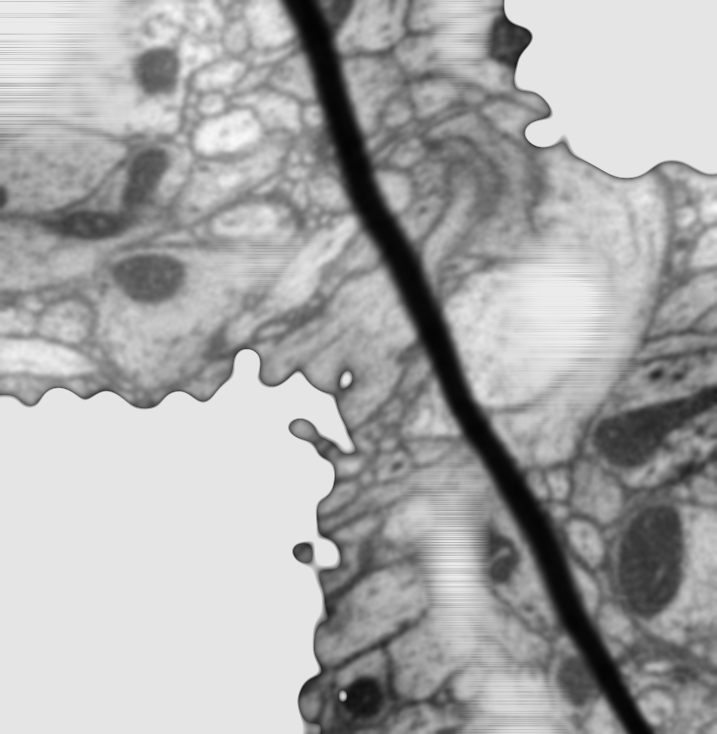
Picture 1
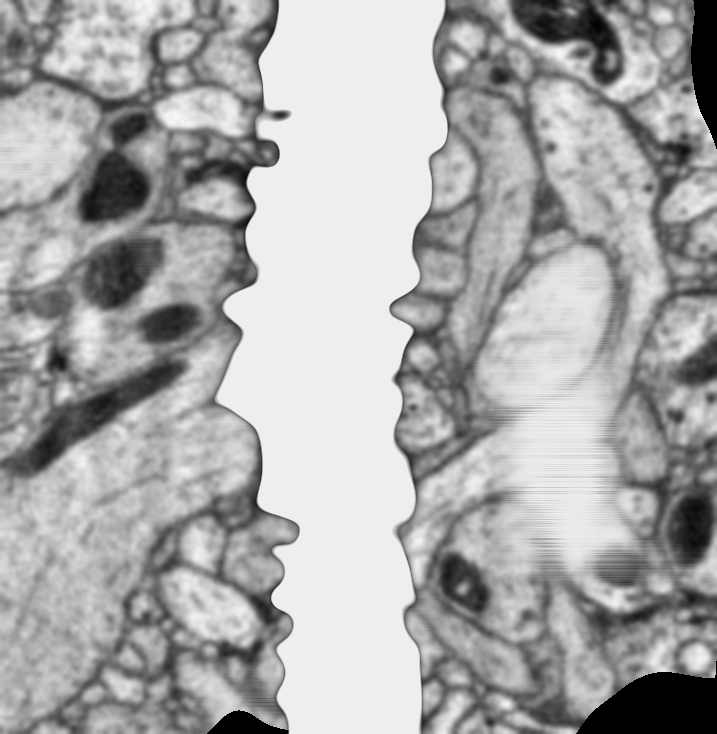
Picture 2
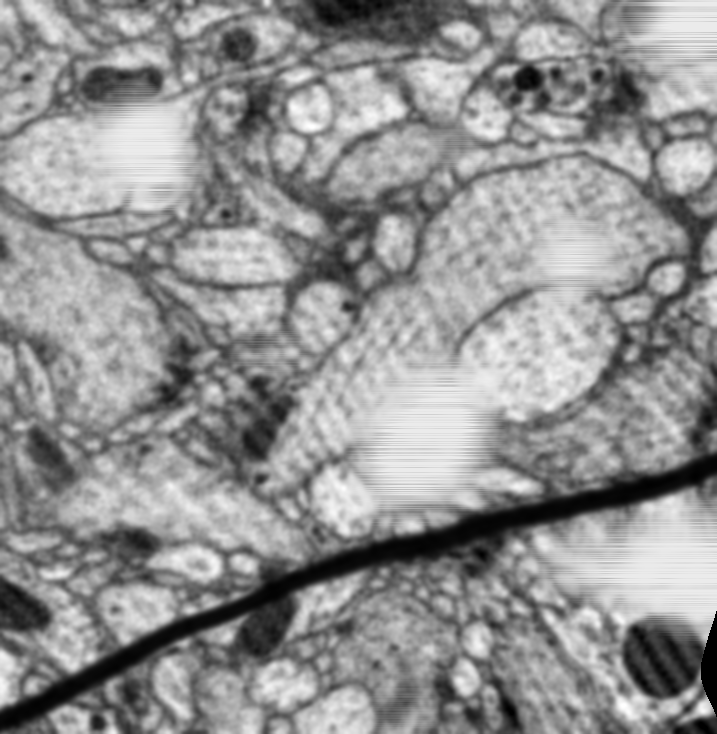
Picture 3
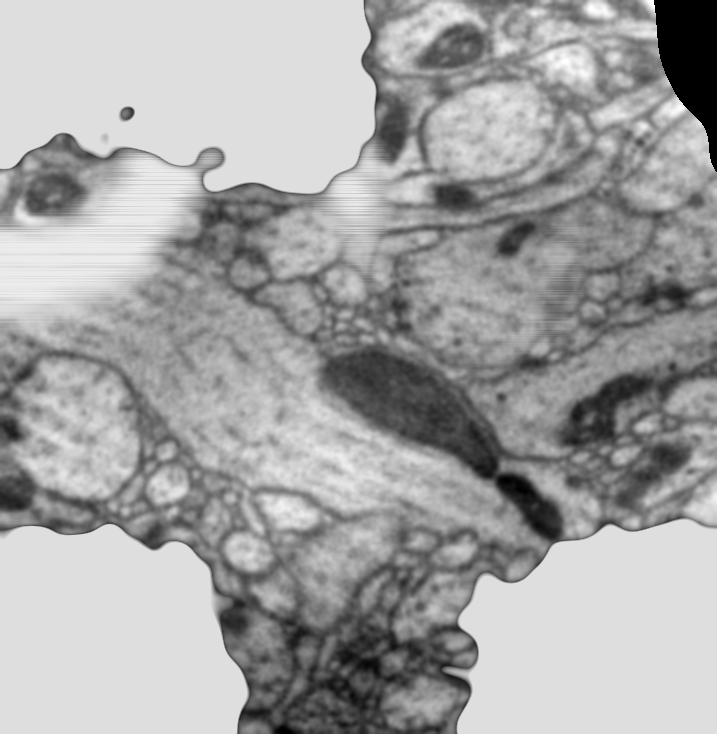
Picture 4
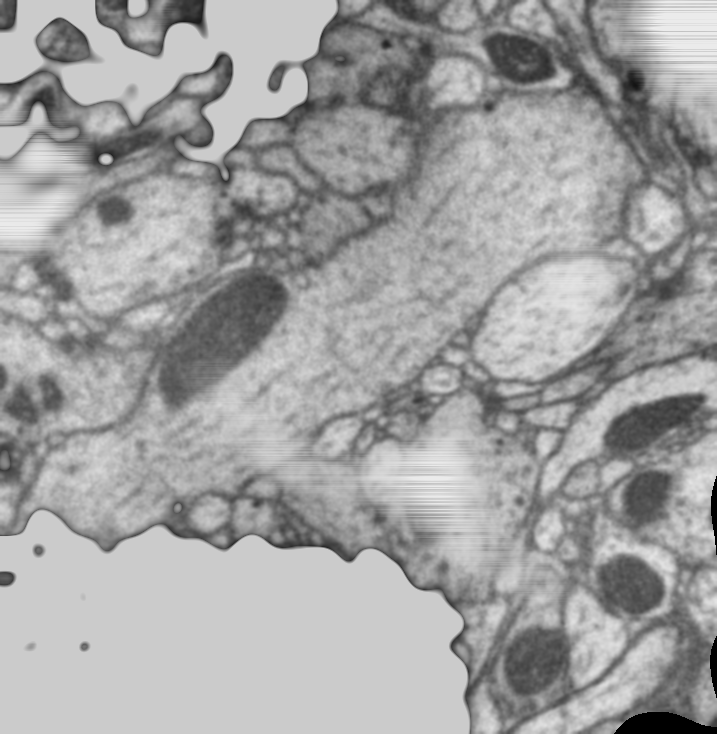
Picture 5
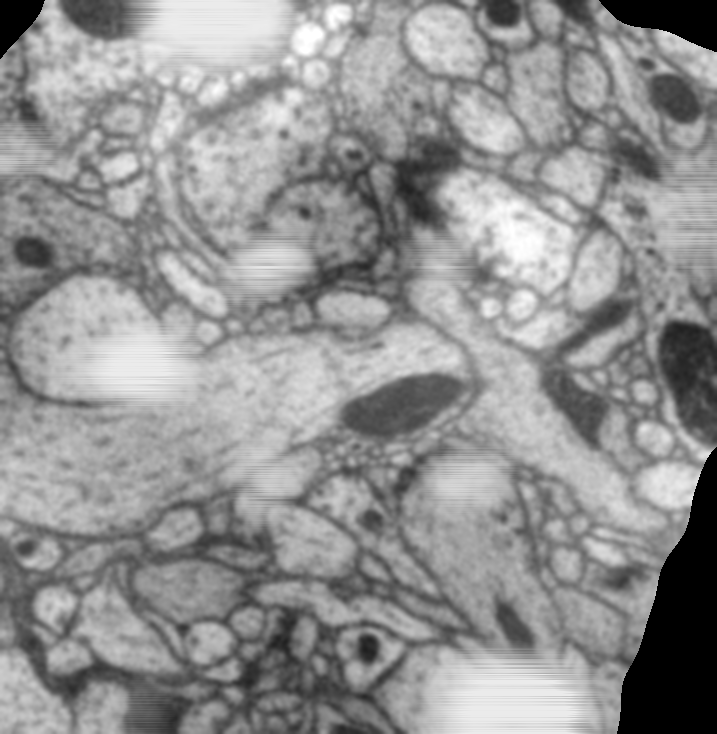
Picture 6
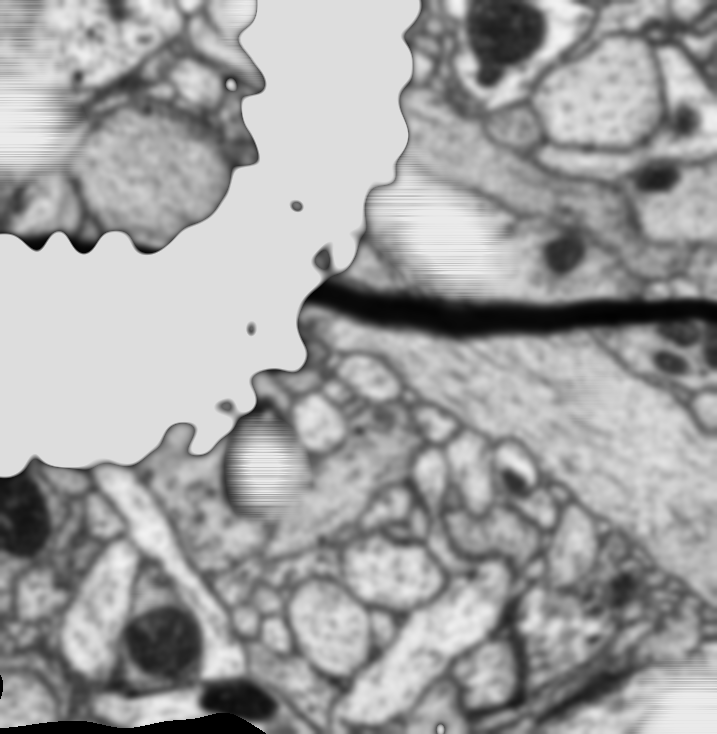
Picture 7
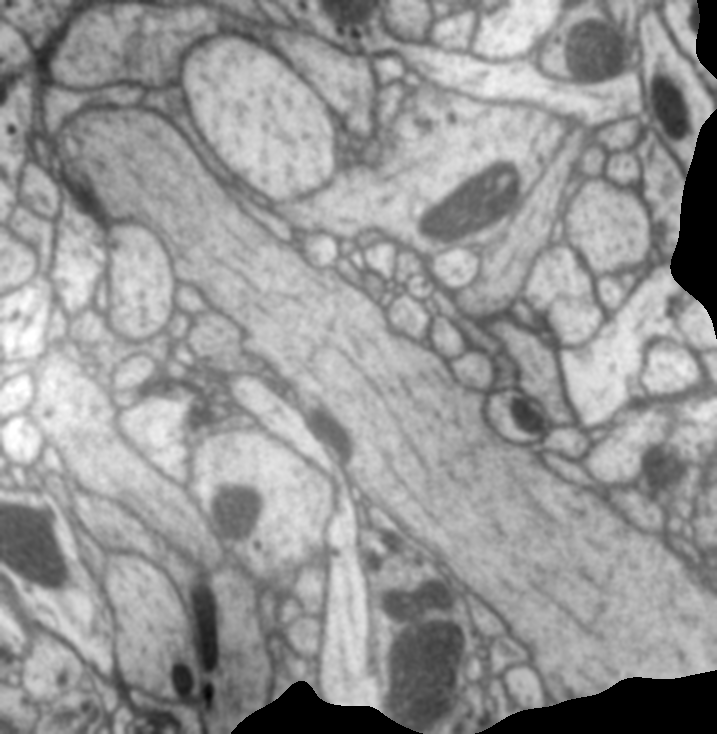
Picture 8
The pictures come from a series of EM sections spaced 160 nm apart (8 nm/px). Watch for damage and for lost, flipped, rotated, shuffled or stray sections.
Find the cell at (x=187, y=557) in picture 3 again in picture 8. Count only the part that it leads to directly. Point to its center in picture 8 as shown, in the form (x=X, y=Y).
(x=518, y=419)

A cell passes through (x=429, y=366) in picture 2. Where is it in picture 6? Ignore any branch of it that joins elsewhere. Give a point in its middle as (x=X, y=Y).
(x=211, y=301)

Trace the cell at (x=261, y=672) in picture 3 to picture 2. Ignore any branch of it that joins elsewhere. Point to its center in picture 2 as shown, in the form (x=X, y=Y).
(x=599, y=169)

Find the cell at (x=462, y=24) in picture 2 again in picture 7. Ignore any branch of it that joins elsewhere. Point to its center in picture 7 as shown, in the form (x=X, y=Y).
(x=195, y=81)

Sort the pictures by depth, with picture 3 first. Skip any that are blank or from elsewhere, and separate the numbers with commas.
3, 6, 4, 5, 7, 8, 1, 2

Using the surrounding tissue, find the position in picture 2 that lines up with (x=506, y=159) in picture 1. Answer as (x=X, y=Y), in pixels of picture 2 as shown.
(x=528, y=131)

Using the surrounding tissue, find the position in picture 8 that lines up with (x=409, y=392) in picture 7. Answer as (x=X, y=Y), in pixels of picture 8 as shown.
(x=422, y=340)

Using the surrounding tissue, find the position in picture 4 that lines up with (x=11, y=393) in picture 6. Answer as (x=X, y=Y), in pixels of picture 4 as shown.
(x=3, y=349)

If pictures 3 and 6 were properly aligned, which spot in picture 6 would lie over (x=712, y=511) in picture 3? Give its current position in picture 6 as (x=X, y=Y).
(x=20, y=78)

